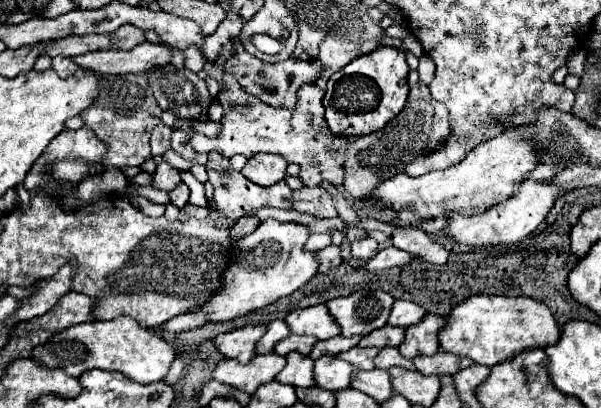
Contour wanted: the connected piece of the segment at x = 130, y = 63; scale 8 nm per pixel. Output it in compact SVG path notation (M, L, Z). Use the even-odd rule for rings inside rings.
M149 41L129 49L129 51L93 51L77 55L73 61L97 75L121 75L121 73L145 73L159 65L169 63L171 49L165 45L153 45Z

